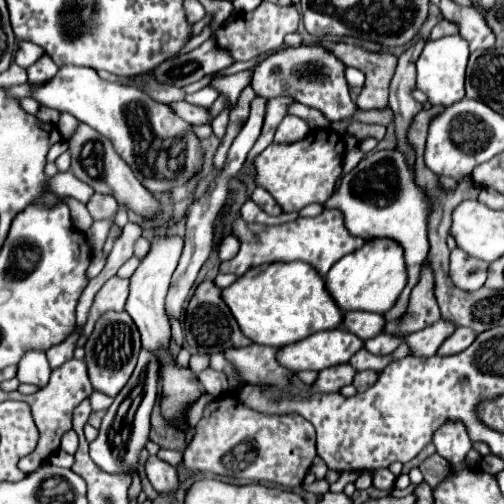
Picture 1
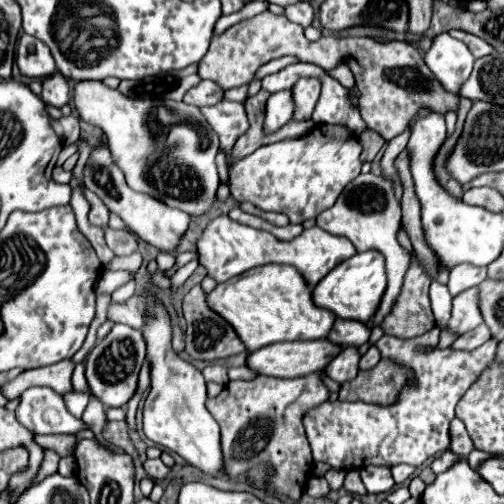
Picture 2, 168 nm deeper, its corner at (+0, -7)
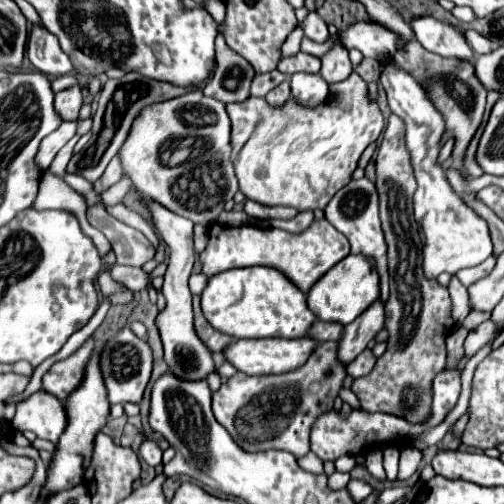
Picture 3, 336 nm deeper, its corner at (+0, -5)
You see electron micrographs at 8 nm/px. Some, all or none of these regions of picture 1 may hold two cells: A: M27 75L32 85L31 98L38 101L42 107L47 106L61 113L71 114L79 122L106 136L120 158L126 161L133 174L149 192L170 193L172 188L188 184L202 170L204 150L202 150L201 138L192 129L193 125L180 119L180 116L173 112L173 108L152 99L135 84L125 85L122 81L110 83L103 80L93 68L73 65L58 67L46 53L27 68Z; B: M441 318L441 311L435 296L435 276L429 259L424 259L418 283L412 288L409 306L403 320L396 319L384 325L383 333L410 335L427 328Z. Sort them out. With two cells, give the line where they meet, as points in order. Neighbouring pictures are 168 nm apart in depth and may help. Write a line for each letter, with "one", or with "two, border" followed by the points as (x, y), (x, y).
A: two, border (59, 67), (50, 79), (32, 86)
B: one

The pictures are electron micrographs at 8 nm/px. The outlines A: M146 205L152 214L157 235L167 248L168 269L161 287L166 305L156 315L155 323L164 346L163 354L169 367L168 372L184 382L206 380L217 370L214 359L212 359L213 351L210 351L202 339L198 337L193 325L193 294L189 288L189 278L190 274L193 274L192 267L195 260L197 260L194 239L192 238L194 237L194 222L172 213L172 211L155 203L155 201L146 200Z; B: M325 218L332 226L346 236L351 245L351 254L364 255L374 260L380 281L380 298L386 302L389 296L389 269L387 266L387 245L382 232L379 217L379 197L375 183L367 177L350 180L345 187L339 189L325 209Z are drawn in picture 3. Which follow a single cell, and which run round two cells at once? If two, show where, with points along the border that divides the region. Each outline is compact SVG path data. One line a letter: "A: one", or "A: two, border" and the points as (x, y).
A: one
B: one

